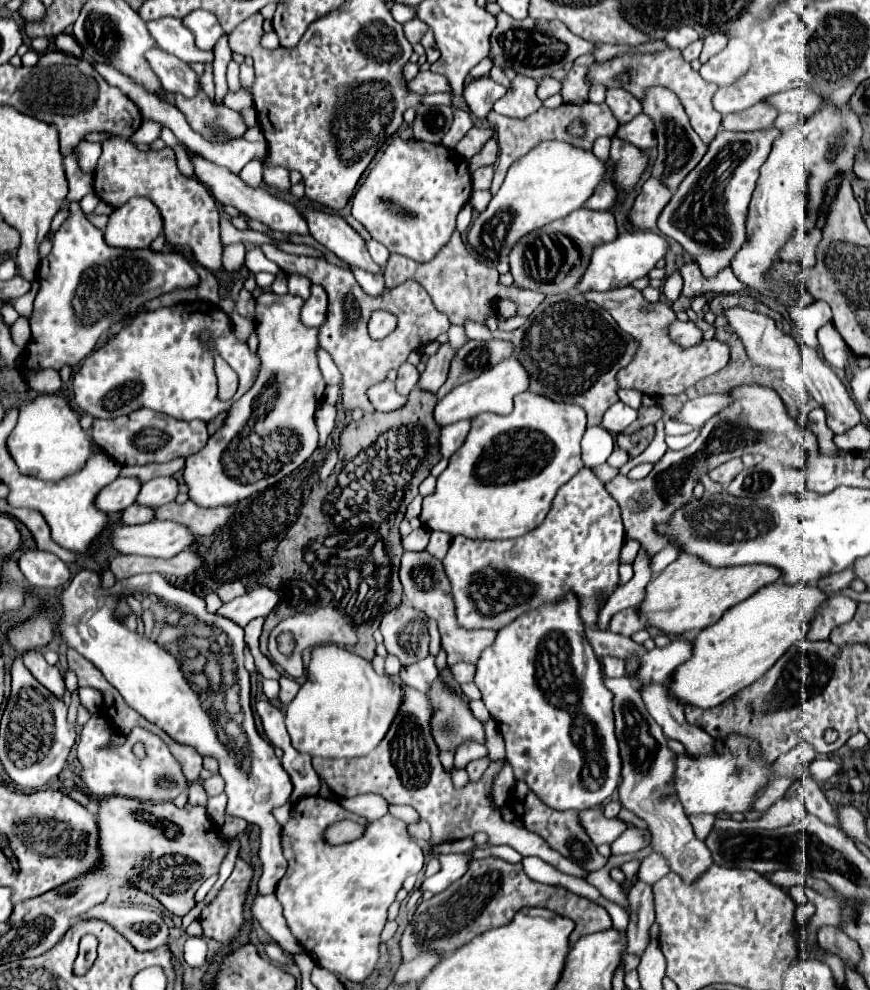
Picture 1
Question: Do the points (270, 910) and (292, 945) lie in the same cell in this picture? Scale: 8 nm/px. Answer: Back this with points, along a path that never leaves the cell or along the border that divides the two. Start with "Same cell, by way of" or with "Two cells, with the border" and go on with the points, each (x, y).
Same cell, by way of (276, 928)

